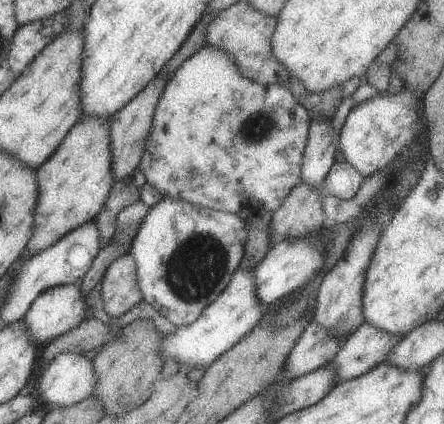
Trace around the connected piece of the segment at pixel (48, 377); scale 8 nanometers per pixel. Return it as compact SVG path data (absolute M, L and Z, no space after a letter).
M59 354L40 372L29 389L38 392L44 403L67 407L92 397L95 392L97 376L92 354Z

